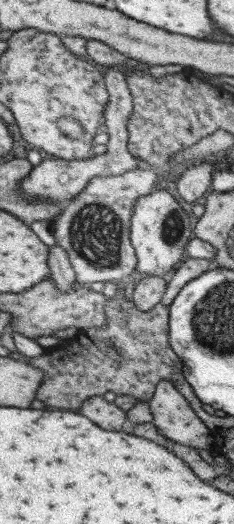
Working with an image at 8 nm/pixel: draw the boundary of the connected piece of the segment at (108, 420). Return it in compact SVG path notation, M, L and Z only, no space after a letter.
M102 395L84 400L79 412L89 420L93 420L97 426L109 428L109 430L119 430L123 422L127 422L127 413L115 403L108 402Z

